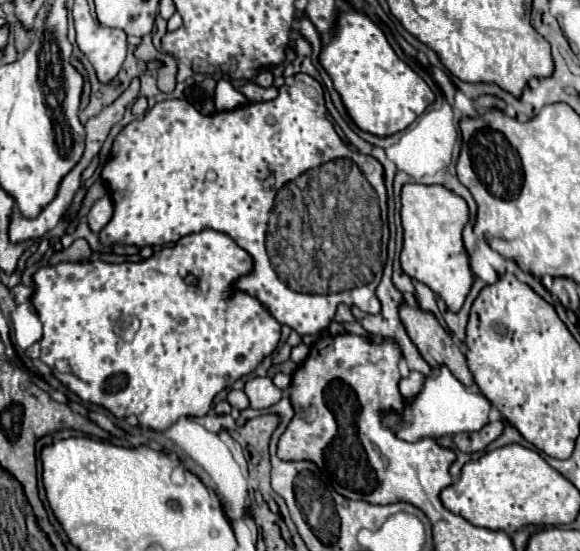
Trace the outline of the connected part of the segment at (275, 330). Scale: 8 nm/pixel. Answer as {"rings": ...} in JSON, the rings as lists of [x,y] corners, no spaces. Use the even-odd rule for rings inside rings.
{"rings":[[[204,229],[200,233],[182,237],[174,247],[164,247],[162,251],[156,251],[150,259],[142,261],[142,263],[120,263],[120,265],[112,265],[112,263],[104,263],[100,259],[88,259],[88,261],[80,261],[80,263],[58,263],[54,267],[42,267],[38,269],[38,273],[34,275],[34,297],[32,297],[32,305],[38,309],[38,317],[44,325],[44,337],[40,341],[36,341],[32,347],[26,349],[26,355],[30,359],[40,359],[44,361],[50,369],[54,369],[58,359],[66,359],[70,363],[70,373],[56,373],[56,377],[70,389],[74,391],[82,401],[100,405],[104,409],[108,409],[114,417],[126,419],[128,415],[138,415],[140,423],[144,427],[150,427],[154,431],[166,431],[170,425],[174,425],[180,417],[204,417],[210,407],[212,407],[212,399],[222,391],[222,389],[230,389],[234,385],[234,381],[238,381],[240,377],[252,373],[256,369],[256,365],[270,355],[280,339],[280,323],[262,307],[262,303],[258,303],[258,299],[236,291],[232,285],[238,277],[246,275],[252,269],[252,259],[250,255],[238,247],[238,243],[228,237],[226,233],[214,231],[214,229]],[[128,315],[128,317],[138,317],[140,319],[140,329],[134,333],[132,341],[124,341],[118,331],[116,325],[120,323],[120,317]]]}

